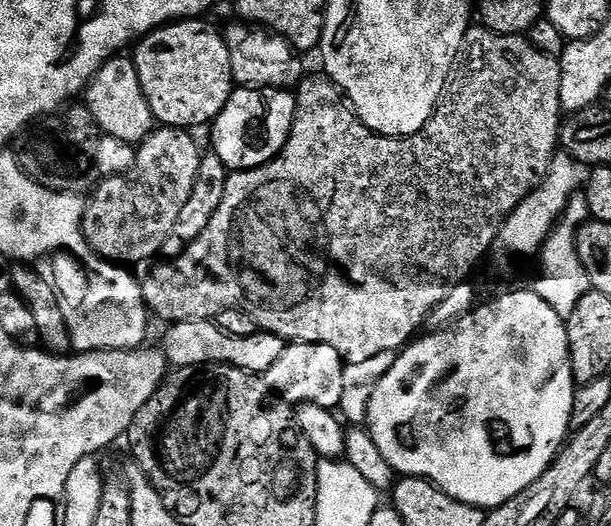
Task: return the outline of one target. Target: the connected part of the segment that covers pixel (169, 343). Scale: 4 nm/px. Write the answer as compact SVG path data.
M214 321L176 322L166 327L161 353L172 367L205 366L209 362L220 362L223 366L236 366L251 374L263 375L273 364L277 364L285 342L276 334L260 332L253 336L229 336L221 332Z

